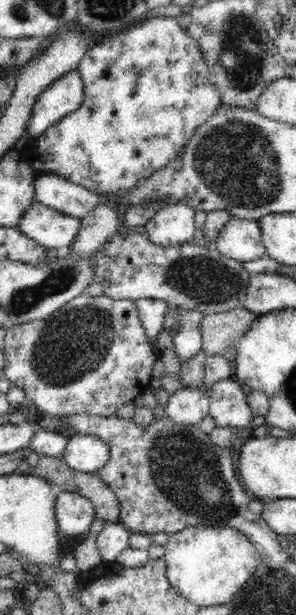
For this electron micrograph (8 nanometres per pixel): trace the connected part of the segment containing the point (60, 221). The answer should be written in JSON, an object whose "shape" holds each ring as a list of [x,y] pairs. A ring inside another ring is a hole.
{"shape":[[[34,199],[20,217],[16,228],[40,246],[54,248],[62,253],[73,243],[80,225],[80,218],[48,208]]]}

